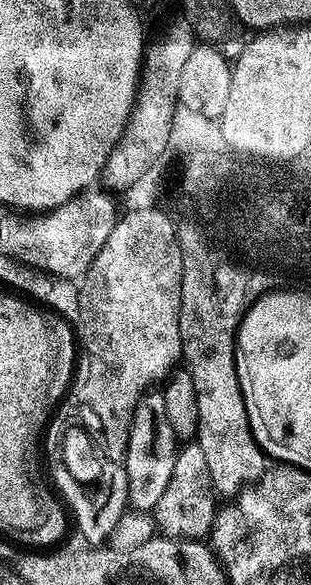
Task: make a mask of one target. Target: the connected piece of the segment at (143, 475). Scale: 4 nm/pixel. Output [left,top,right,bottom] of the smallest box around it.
[122,389,178,511]

